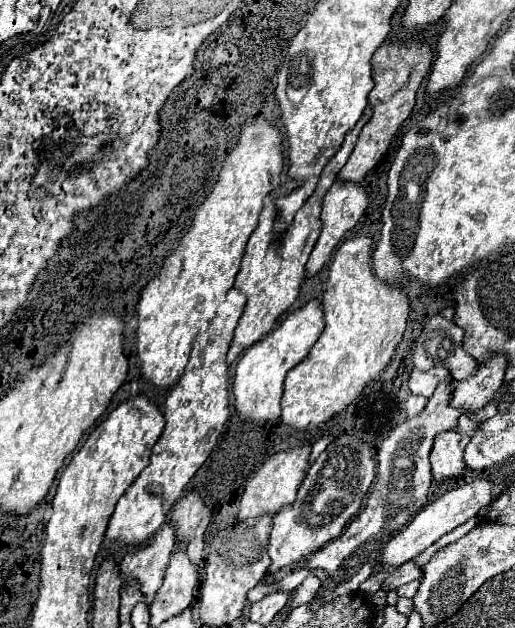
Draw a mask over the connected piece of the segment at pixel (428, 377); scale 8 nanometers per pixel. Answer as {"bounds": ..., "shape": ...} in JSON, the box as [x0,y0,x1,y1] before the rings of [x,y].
{"bounds":[409,365,449,397],"shape":[[[435,365],[429,371],[413,369],[411,375],[409,375],[409,389],[415,395],[421,395],[423,393],[425,397],[431,397],[431,393],[435,391],[435,385],[441,379],[449,379],[449,373],[447,373],[447,369],[443,365]]]}

